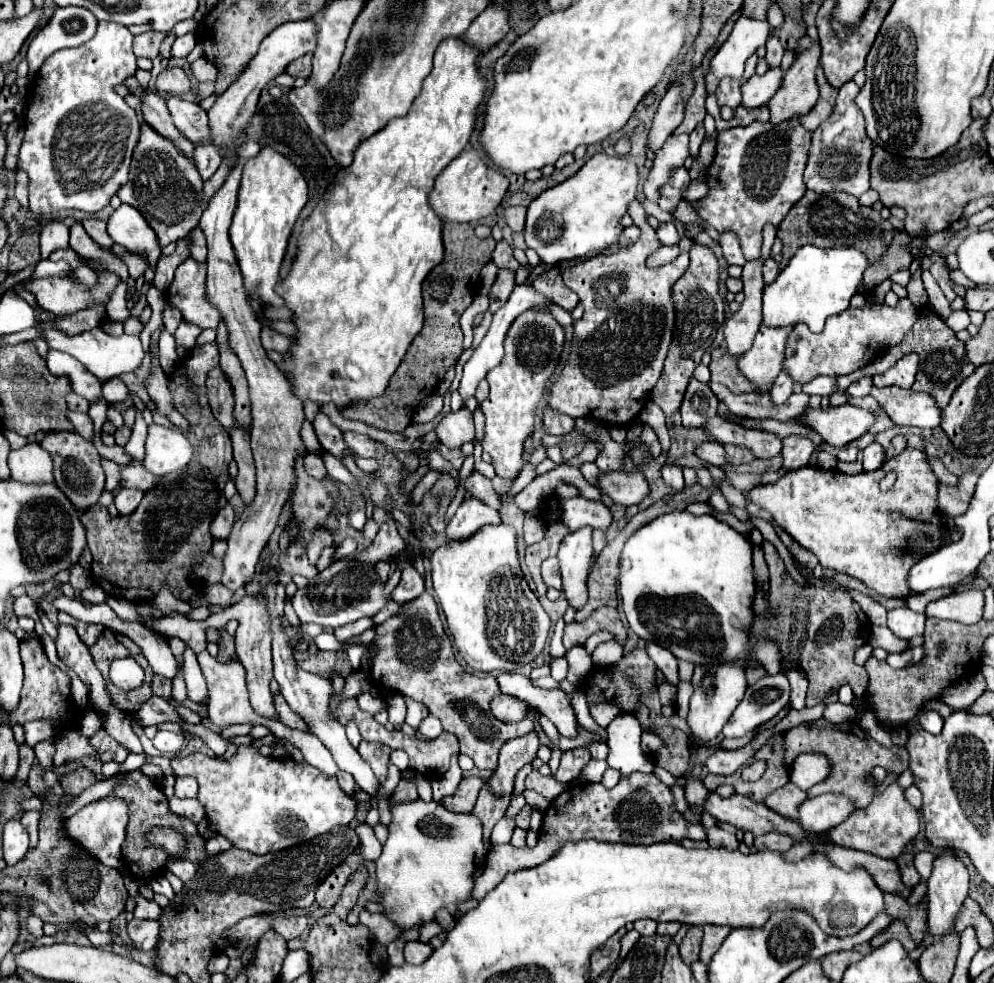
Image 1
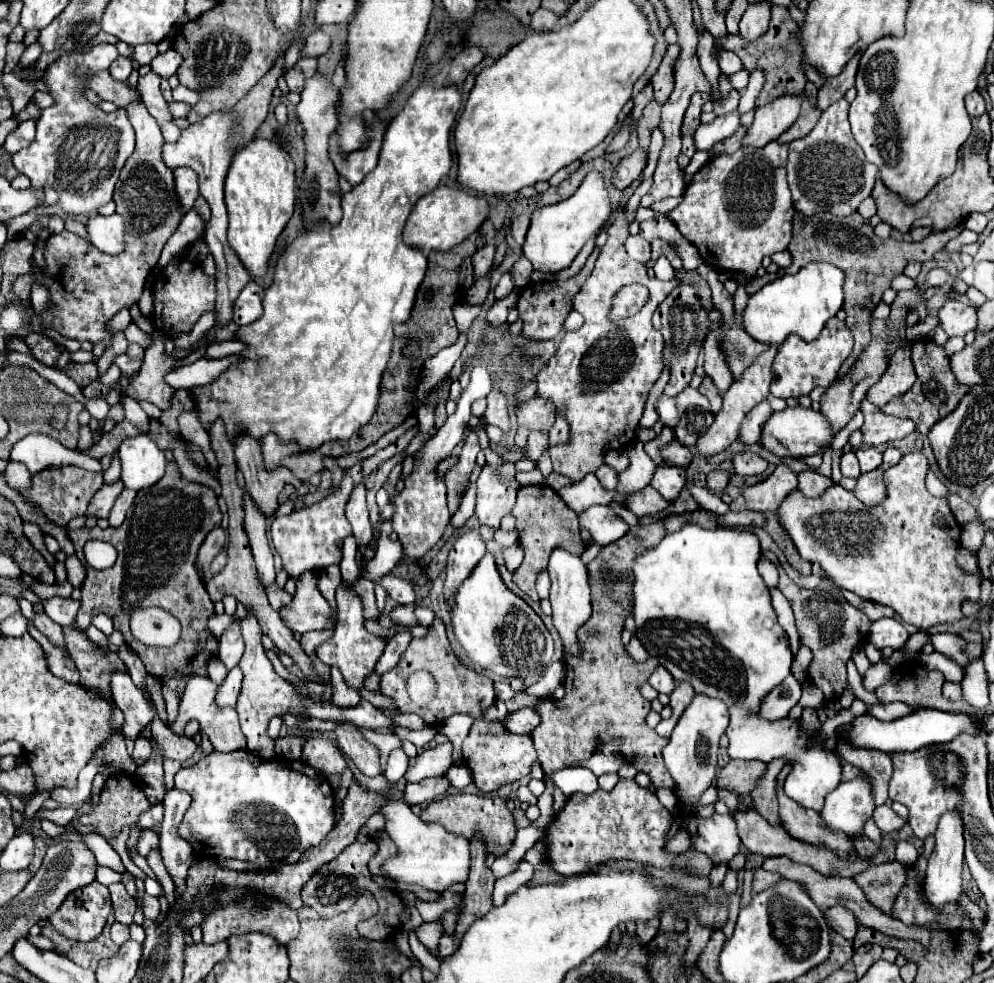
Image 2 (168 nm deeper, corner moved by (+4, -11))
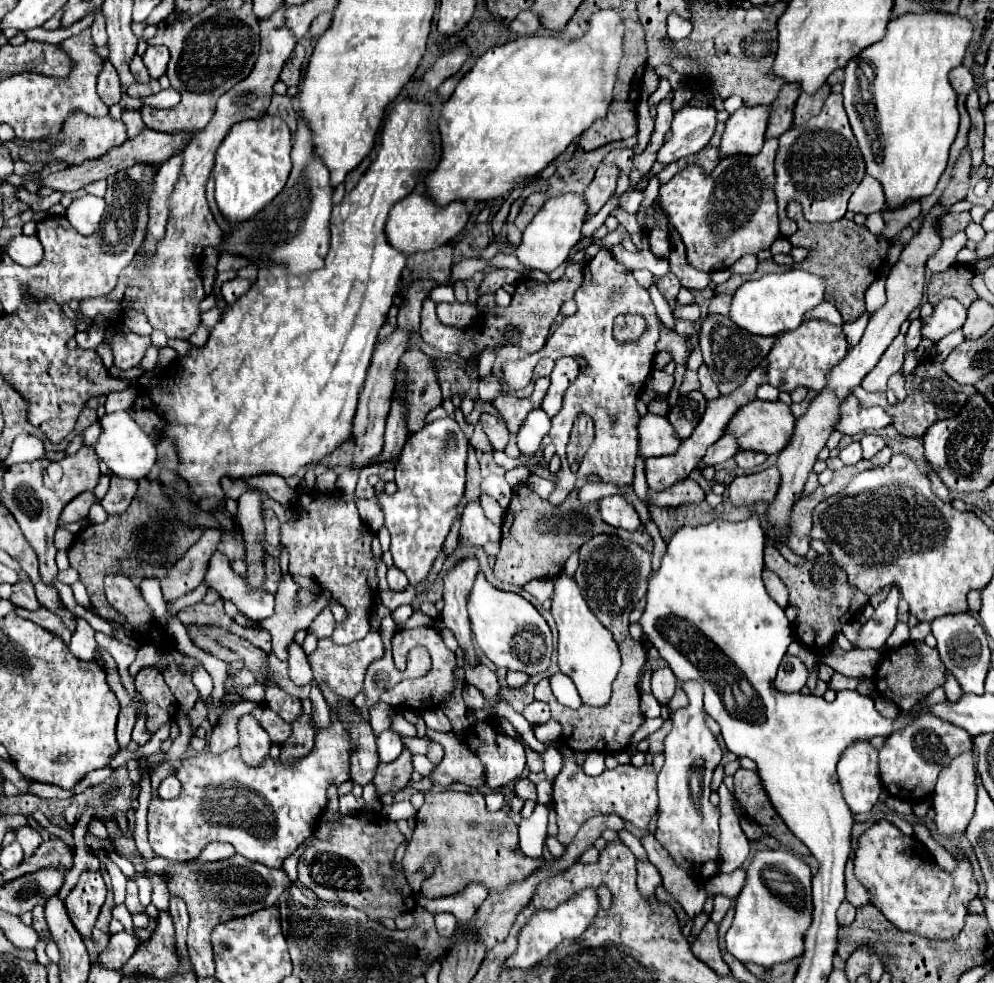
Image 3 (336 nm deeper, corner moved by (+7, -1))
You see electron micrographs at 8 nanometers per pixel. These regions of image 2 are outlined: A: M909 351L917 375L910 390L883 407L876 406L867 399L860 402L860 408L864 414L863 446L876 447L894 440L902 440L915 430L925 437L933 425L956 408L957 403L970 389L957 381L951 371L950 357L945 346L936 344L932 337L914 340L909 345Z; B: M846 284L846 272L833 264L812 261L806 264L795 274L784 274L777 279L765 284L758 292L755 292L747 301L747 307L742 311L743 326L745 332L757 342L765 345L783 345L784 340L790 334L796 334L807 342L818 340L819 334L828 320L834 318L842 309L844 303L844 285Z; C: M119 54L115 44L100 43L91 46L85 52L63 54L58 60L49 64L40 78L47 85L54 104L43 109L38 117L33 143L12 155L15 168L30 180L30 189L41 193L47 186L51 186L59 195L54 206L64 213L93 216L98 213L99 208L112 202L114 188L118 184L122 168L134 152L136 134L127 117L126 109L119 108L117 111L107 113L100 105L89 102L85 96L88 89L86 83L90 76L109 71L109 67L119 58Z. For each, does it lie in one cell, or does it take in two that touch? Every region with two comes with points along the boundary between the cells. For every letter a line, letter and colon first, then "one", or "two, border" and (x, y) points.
A: two, border (882, 407), (887, 413), (909, 417), (916, 424), (916, 429)
B: one
C: one

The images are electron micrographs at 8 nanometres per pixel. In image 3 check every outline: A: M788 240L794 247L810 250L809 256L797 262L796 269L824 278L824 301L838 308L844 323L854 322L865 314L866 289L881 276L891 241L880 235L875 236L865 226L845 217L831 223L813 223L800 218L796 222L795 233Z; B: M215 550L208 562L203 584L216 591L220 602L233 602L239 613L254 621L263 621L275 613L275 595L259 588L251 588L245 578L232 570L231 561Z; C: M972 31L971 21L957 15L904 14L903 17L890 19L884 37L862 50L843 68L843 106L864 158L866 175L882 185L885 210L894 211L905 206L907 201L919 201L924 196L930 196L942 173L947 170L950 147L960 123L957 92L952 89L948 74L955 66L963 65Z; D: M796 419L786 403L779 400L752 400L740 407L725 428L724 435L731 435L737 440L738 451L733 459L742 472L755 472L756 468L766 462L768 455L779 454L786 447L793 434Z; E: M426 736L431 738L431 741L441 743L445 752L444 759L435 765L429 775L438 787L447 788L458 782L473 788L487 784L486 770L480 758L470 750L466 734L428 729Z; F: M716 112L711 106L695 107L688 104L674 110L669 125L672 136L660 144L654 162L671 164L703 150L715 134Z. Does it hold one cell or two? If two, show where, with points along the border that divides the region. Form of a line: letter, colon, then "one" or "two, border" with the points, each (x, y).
A: one
B: one
C: one
D: two, border (738, 451), (750, 449), (769, 454)
E: one
F: one

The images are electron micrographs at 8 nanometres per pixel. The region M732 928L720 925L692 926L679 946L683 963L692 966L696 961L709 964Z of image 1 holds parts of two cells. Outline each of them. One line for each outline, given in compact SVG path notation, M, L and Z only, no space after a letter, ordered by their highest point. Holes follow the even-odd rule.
M705 925L702 926L704 935L700 947L700 960L702 963L709 964L712 960L713 954L721 947L723 940L725 940L732 928L729 926L720 925Z
M692 926L679 946L679 956L683 963L692 966L700 960L700 947L704 931L702 926Z

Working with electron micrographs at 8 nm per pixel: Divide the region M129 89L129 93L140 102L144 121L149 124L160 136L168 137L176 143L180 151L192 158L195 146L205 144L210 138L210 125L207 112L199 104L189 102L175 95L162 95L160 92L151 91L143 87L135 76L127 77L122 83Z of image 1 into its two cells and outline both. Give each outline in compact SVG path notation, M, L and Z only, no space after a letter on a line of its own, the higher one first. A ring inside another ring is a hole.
M135 76L127 77L122 83L129 89L129 93L140 102L144 121L149 124L160 136L168 137L176 143L180 151L192 158L195 146L187 140L175 127L171 114L167 109L165 95L143 87Z
M165 95L167 109L178 131L191 141L193 146L201 146L210 138L207 112L199 104L189 102L180 96Z

